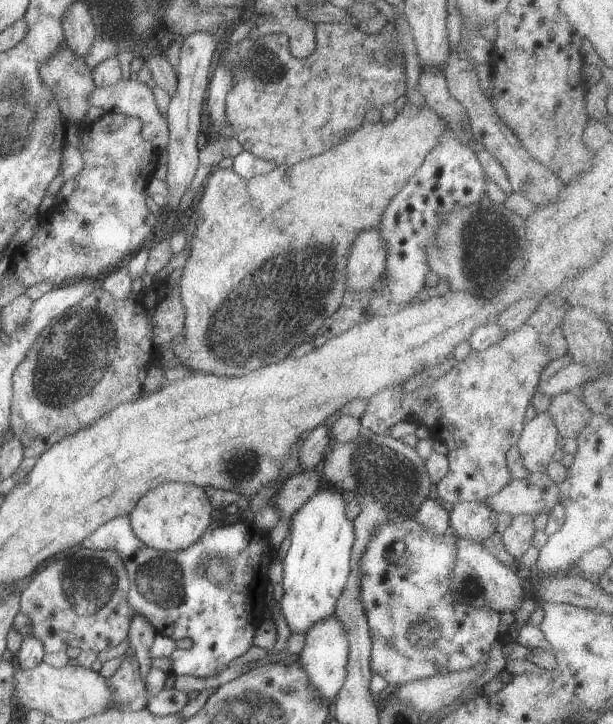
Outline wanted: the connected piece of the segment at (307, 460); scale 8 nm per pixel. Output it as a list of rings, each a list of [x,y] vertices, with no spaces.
[[[322,424],[307,433],[298,450],[298,462],[302,470],[313,469],[332,450],[333,437],[330,428]]]

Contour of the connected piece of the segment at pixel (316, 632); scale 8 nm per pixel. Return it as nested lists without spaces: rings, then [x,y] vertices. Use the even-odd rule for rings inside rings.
[[[336,614],[326,620],[318,620],[314,626],[308,628],[304,648],[298,654],[298,662],[300,662],[302,670],[306,670],[310,686],[314,686],[318,690],[318,694],[322,696],[322,702],[331,704],[342,688],[347,677],[349,654],[350,642],[346,638],[346,628],[342,626],[342,622],[338,620]]]

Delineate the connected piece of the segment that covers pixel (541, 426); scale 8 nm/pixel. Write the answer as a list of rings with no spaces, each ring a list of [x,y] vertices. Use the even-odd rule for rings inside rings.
[[[548,411],[537,414],[524,424],[517,442],[523,464],[532,473],[545,473],[560,451],[556,422]]]

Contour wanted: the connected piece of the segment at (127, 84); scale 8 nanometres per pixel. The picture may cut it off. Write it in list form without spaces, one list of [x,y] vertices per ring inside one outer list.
[[[129,78],[109,87],[96,87],[90,98],[92,98],[90,100],[92,106],[100,106],[106,113],[117,112],[118,114],[141,120],[143,122],[142,138],[153,144],[157,150],[166,149],[169,140],[167,120],[165,115],[158,111],[154,94],[148,85]]]

